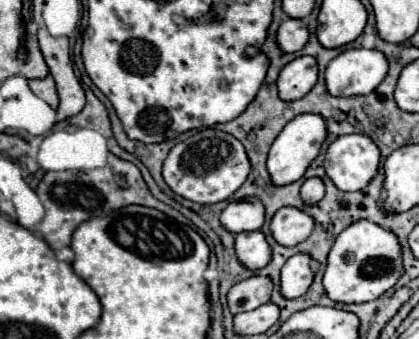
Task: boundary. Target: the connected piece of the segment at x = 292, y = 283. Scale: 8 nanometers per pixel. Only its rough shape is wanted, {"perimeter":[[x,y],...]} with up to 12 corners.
{"perimeter":[[293,255],[281,269],[281,295],[297,299],[313,283],[311,257]]}

